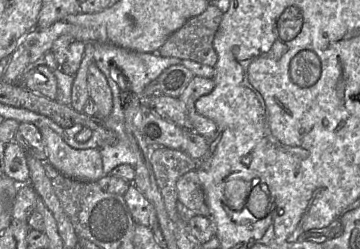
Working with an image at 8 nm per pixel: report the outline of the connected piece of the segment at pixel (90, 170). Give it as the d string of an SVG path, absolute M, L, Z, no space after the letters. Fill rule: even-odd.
M40 128L47 163L59 173L84 182L97 182L103 173L102 156L96 149L76 150L51 128Z

